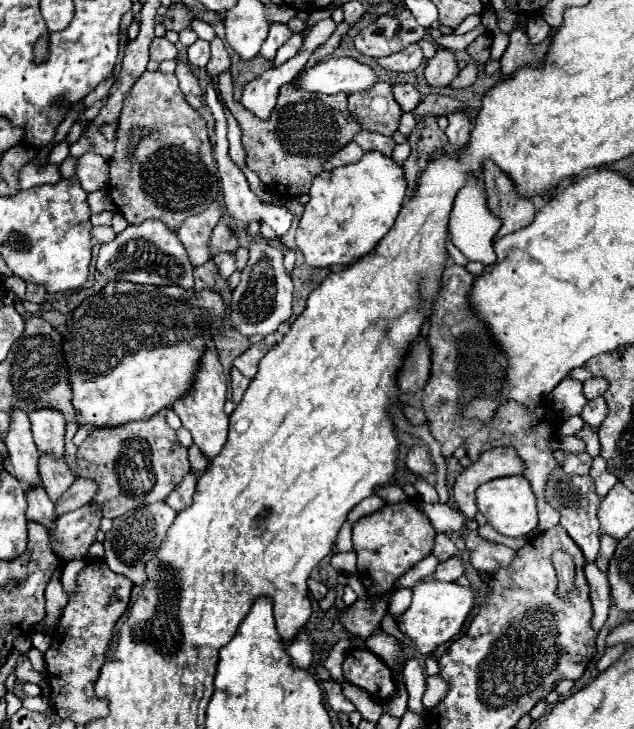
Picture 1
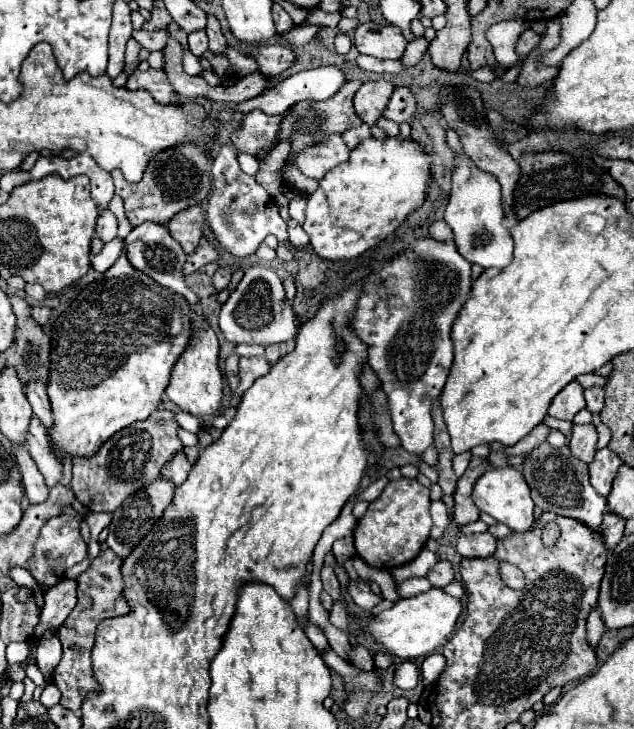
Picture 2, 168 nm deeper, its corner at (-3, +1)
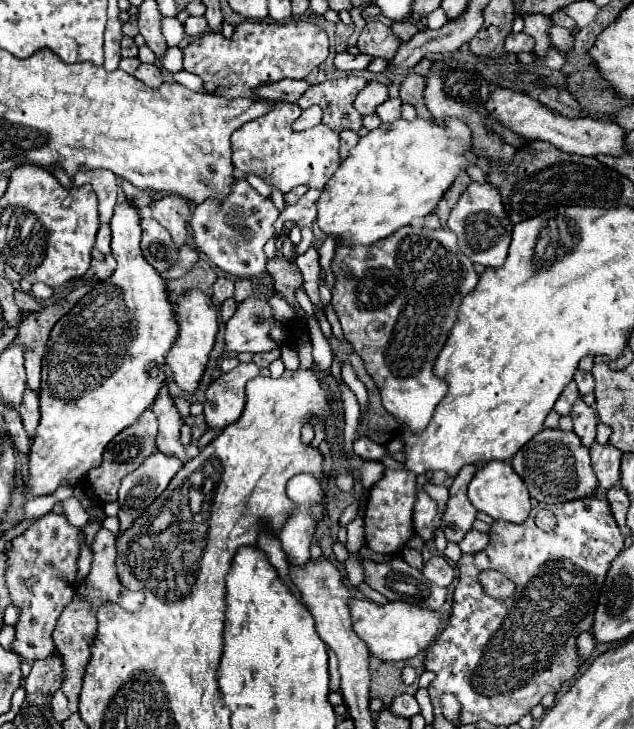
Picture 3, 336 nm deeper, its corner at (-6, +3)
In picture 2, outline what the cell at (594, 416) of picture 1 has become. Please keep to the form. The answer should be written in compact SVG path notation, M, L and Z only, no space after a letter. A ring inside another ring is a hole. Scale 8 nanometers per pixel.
M587 388L585 390L585 402L587 402L587 410L591 414L599 414L603 410L603 404L605 404L603 388Z

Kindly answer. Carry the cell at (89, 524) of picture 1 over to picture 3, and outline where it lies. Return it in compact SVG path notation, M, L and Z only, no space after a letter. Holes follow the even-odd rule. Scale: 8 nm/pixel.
M46 514L32 522L22 534L12 540L12 548L6 554L6 586L12 604L18 608L20 618L14 624L16 636L12 652L24 660L42 660L54 654L52 632L62 610L74 598L74 580L78 572L78 528L70 526L62 514Z

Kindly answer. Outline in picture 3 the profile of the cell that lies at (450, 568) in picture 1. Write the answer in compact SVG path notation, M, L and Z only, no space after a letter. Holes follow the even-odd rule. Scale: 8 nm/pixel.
M432 556L424 568L422 568L422 574L434 582L436 586L442 586L442 588L448 588L454 580L454 568L446 562L444 556Z

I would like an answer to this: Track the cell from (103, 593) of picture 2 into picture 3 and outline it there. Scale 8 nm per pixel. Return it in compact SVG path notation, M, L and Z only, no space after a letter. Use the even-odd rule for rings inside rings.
M100 528L98 534L92 540L92 552L94 552L94 562L92 562L92 570L86 578L86 582L78 588L78 596L74 596L74 600L64 608L56 630L52 634L56 650L62 654L64 658L64 684L62 684L62 692L70 702L70 710L76 712L76 704L78 704L78 696L80 696L80 688L82 688L82 676L86 670L86 664L90 660L90 646L94 642L94 632L96 632L96 610L104 600L116 602L126 610L138 610L144 602L144 594L142 592L130 592L126 590L120 582L118 582L118 574L116 574L116 536L112 532L108 532L106 528Z

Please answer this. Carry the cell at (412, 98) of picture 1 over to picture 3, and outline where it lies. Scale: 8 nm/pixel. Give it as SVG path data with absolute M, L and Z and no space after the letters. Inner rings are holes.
M390 98L390 100L386 100L384 104L378 106L376 116L382 122L394 122L394 120L400 118L400 106L402 106L402 100L400 98Z

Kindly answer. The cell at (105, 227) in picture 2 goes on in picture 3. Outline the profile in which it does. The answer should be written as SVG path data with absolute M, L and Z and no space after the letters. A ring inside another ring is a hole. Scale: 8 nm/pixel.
M108 224L100 226L100 230L98 230L96 248L98 248L102 254L108 254L108 252L110 252L110 226L108 226Z

